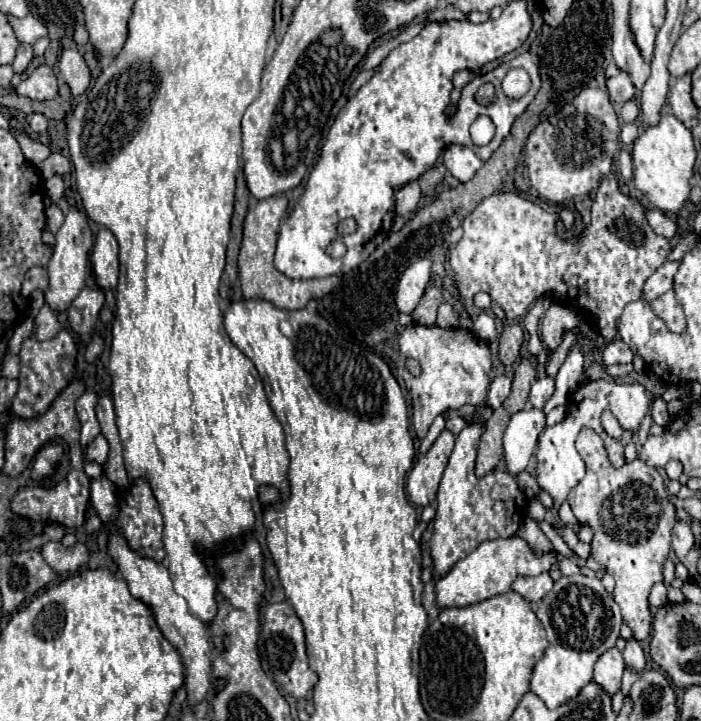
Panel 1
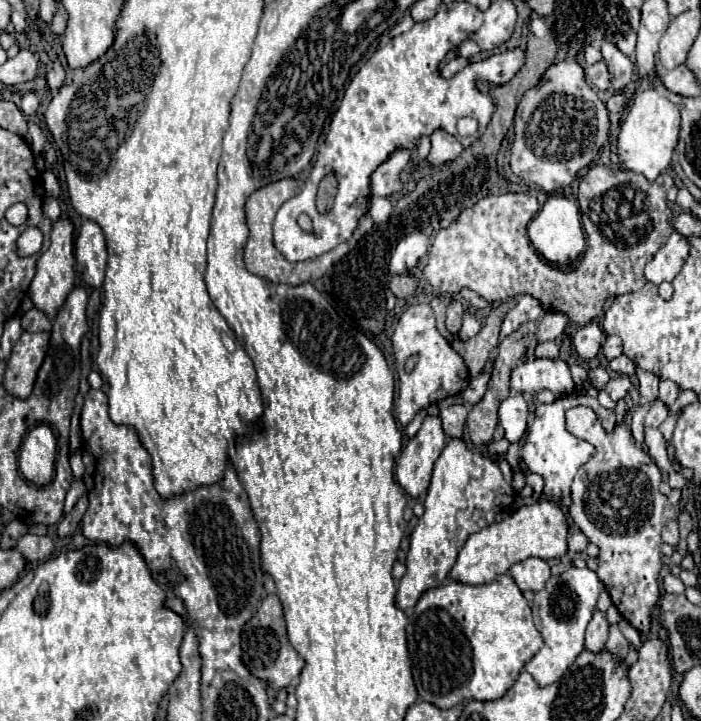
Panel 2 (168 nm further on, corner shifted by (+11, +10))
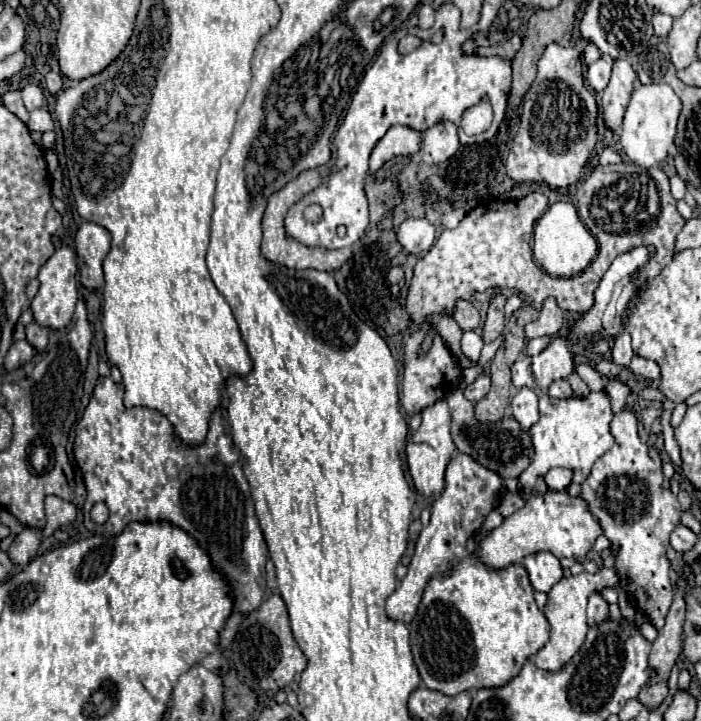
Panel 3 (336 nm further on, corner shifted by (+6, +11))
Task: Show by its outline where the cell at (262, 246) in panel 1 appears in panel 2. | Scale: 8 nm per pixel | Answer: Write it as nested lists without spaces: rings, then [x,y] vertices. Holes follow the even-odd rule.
[[[281,179],[277,183],[271,183],[267,187],[257,189],[245,205],[247,211],[247,227],[249,227],[249,239],[245,245],[245,265],[251,273],[269,279],[271,283],[279,283],[279,281],[287,281],[291,285],[299,285],[299,283],[307,283],[307,281],[317,281],[325,275],[325,271],[333,265],[333,255],[321,255],[309,261],[301,261],[301,263],[289,263],[285,261],[285,257],[275,249],[273,245],[273,237],[271,237],[271,227],[273,227],[273,219],[275,213],[279,211],[279,207],[293,195],[297,195],[301,191],[299,181],[297,179]]]

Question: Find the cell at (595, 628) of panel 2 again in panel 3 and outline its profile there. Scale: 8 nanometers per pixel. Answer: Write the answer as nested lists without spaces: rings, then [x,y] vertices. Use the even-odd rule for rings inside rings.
[[[592,594],[588,600],[588,626],[598,626],[608,620],[608,604],[600,594]]]

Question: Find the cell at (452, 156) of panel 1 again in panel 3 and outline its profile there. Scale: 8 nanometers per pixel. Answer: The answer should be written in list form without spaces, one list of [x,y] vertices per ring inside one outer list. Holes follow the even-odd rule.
[[[438,122],[436,126],[424,132],[424,162],[426,164],[440,164],[456,154],[460,148],[458,130],[450,122]]]

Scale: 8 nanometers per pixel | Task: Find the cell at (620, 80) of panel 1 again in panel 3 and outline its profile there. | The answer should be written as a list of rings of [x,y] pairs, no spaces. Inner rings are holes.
[[[600,58],[594,64],[588,66],[588,84],[596,90],[602,92],[608,86],[610,80],[610,70],[612,70],[612,60],[610,58]]]

